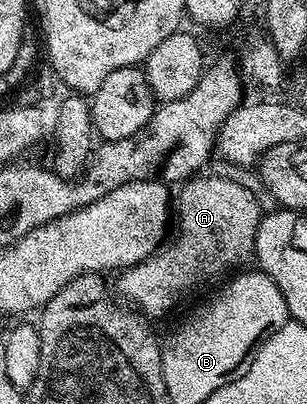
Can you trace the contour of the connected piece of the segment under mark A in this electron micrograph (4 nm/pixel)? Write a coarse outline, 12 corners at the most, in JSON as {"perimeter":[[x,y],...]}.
{"perimeter":[[194,176],[173,242],[116,275],[146,319],[250,261],[263,209],[248,185]]}

